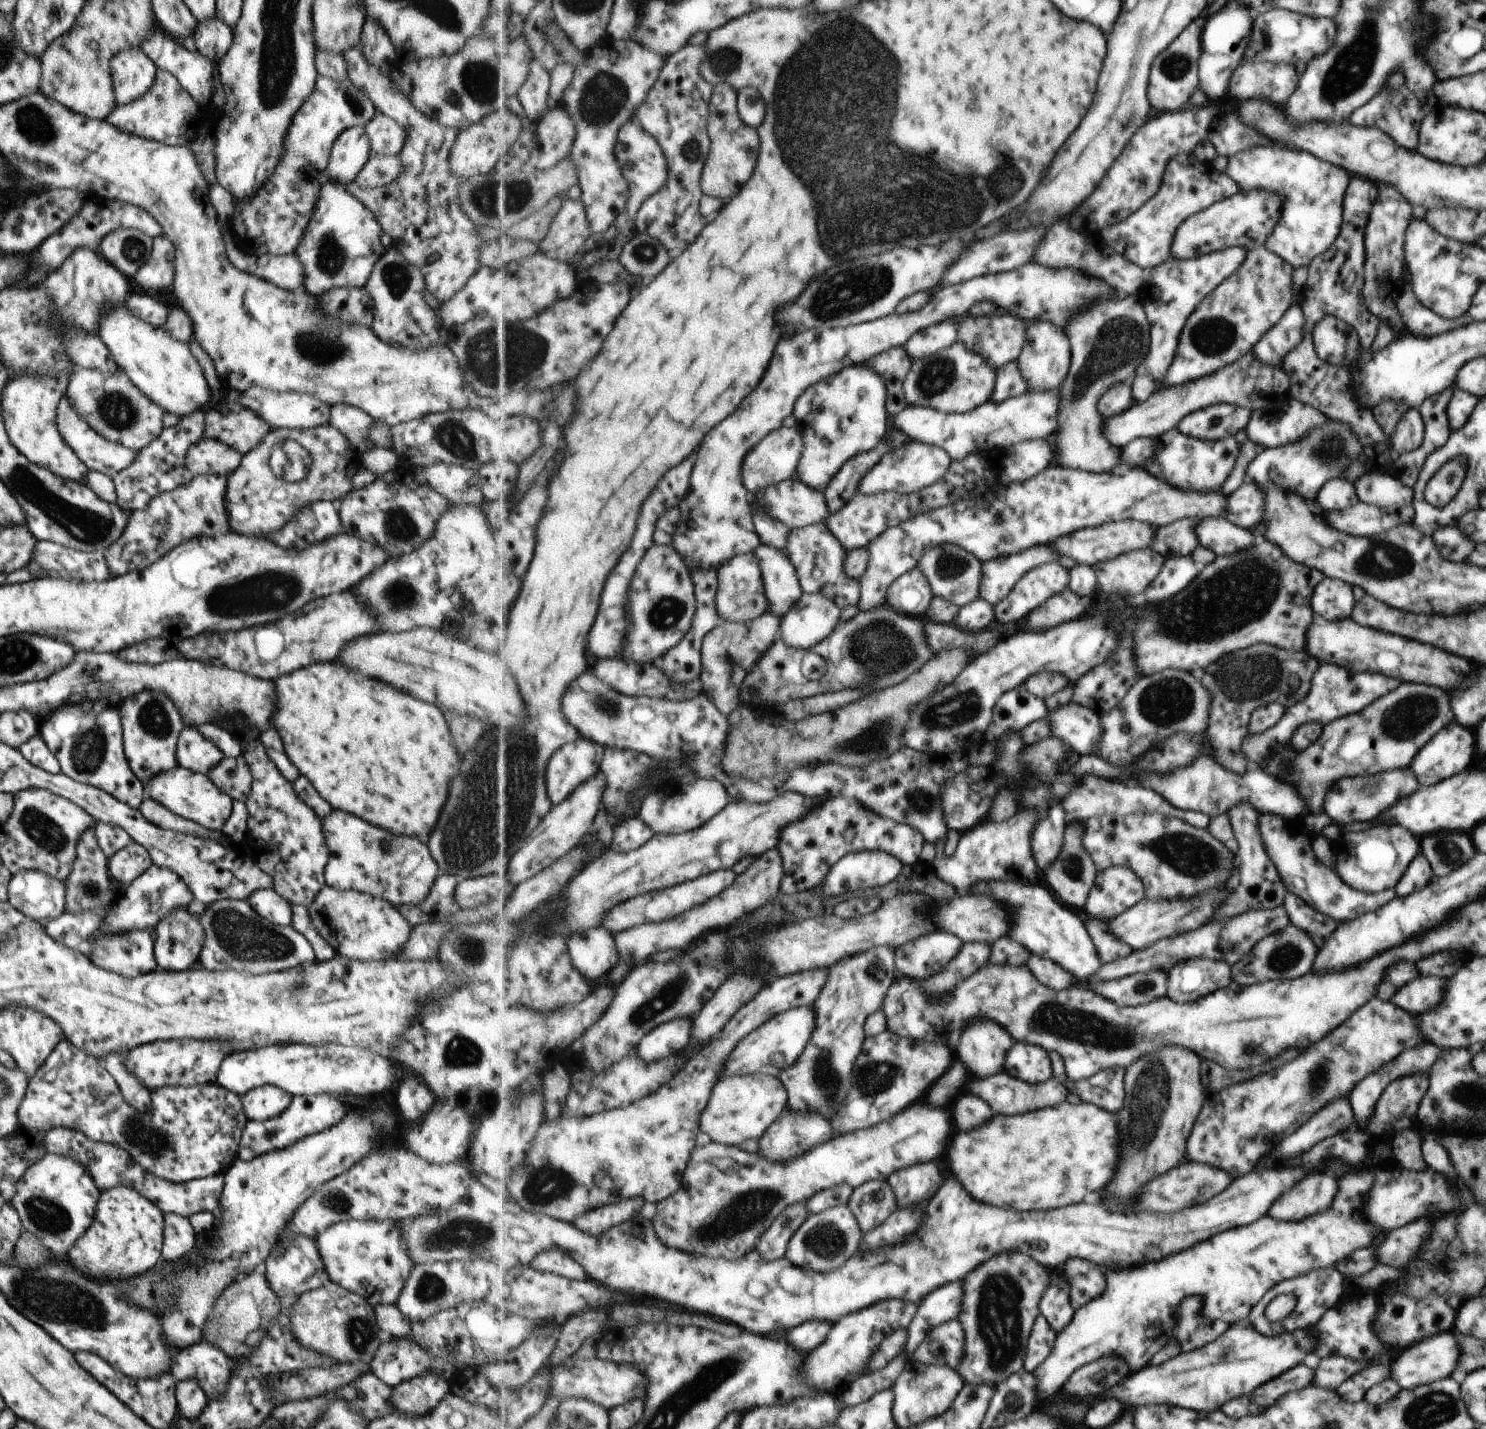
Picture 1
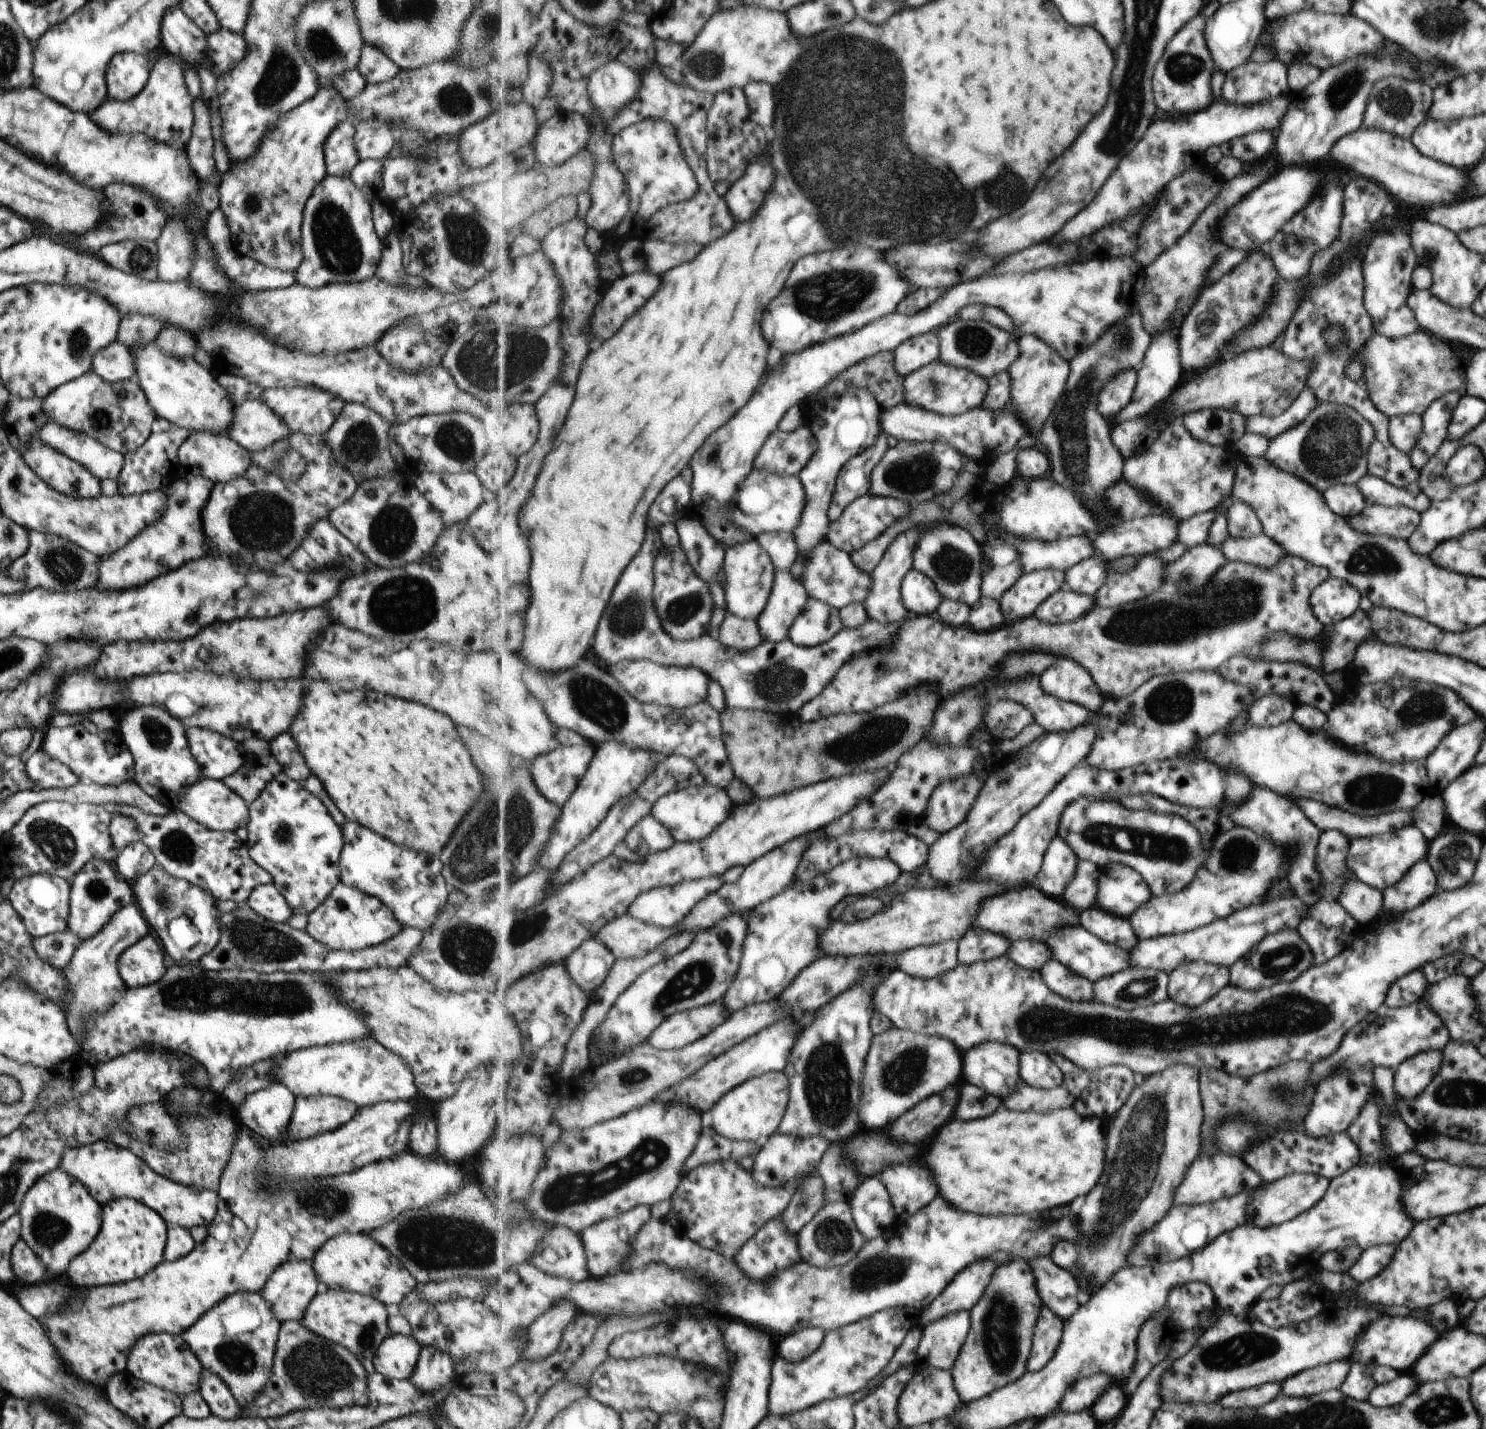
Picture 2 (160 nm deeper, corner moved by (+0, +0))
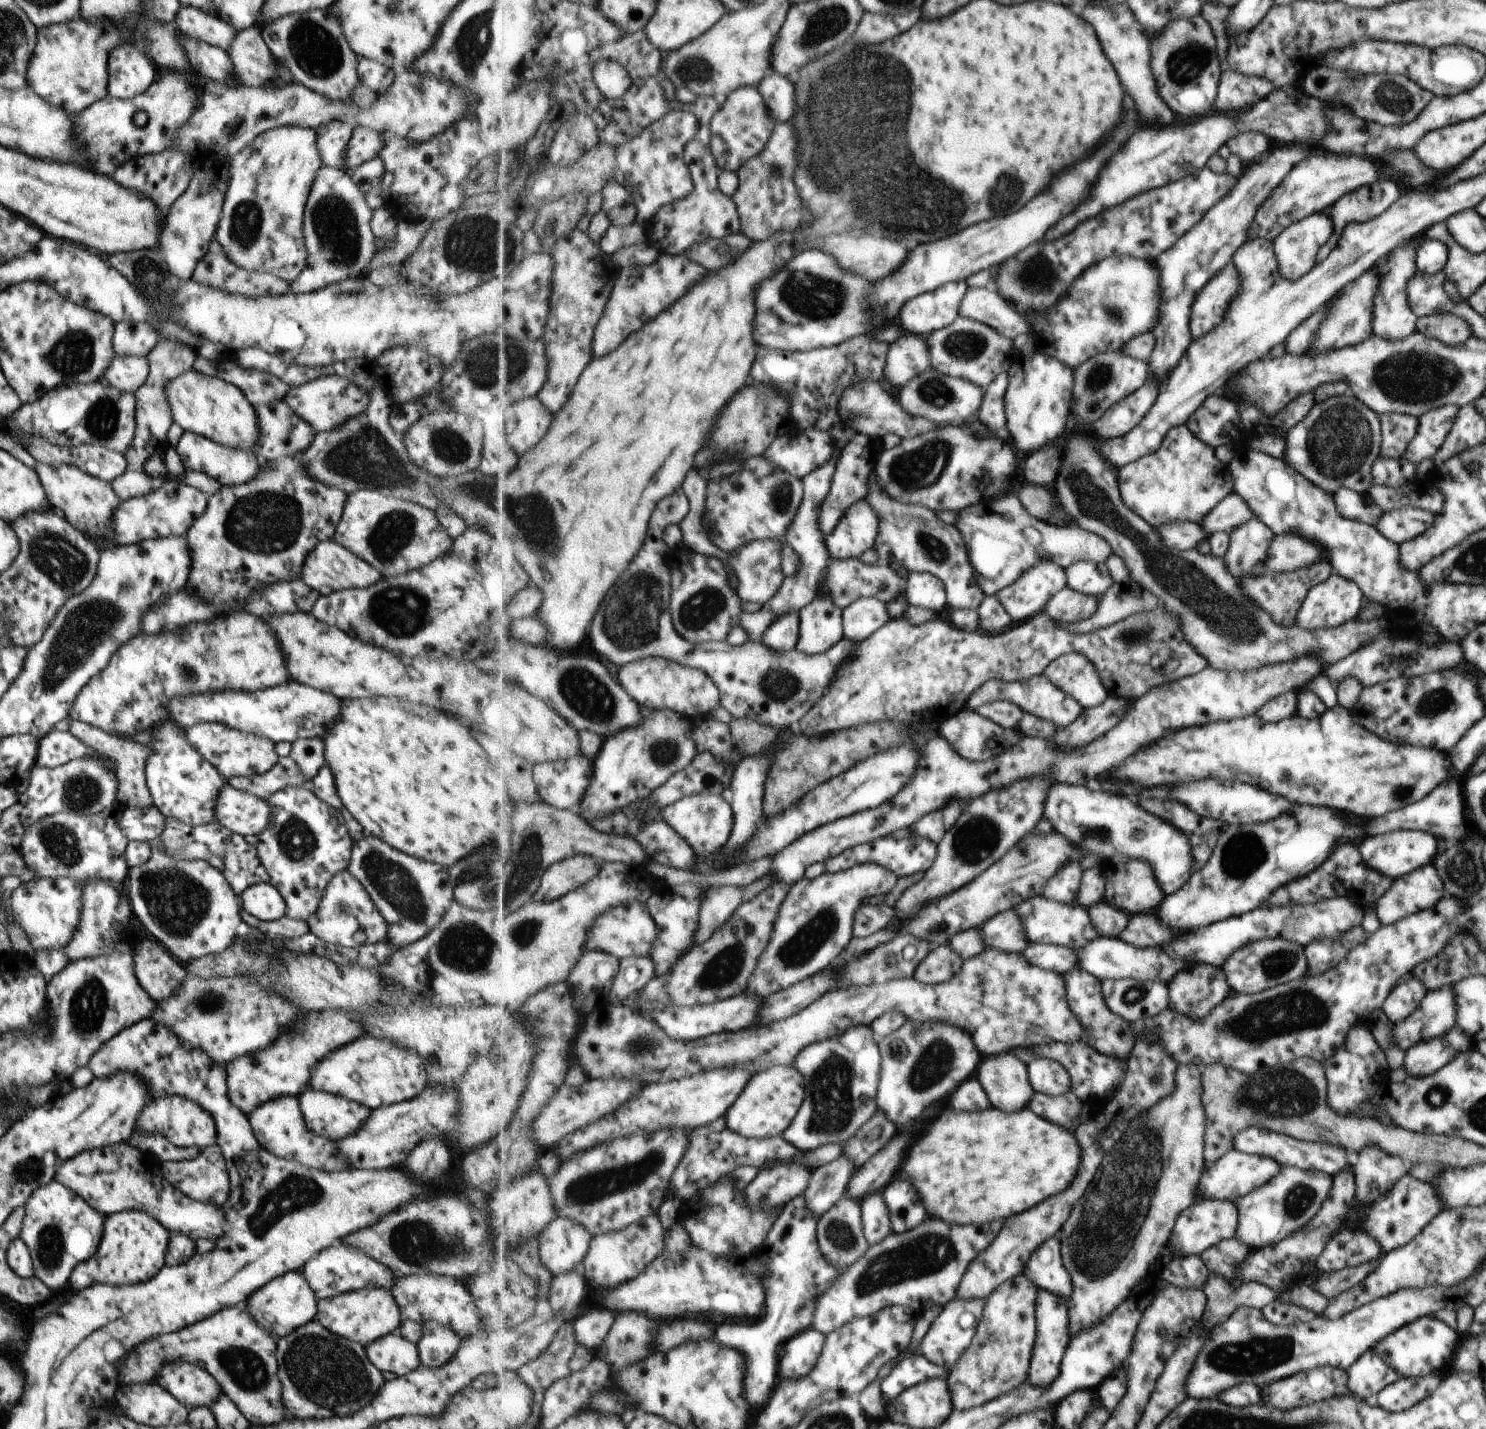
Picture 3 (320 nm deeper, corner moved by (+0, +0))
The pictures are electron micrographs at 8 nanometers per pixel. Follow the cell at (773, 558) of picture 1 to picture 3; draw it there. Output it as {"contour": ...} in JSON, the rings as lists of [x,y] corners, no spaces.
{"contour":[[[791,613],[783,615],[765,631],[762,642],[767,648],[778,653],[790,653],[797,650],[800,642],[800,615]]]}

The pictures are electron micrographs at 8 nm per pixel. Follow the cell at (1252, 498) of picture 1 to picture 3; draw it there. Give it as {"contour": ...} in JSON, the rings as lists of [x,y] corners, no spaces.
{"contour":[[[1251,518],[1236,526],[1228,535],[1228,545],[1222,560],[1234,577],[1258,577],[1267,572],[1264,560],[1275,534],[1265,524]]]}

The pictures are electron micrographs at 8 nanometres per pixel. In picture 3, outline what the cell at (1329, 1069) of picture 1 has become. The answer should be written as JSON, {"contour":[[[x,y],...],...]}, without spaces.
{"contour":[[[1451,985],[1428,991],[1403,1023],[1392,1024],[1397,1046],[1406,1051],[1422,1040],[1445,1035],[1456,1024],[1456,1008]]]}

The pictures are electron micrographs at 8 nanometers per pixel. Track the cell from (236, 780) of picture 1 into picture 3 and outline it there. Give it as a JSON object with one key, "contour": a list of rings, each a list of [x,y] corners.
{"contour":[[[279,757],[277,762],[267,772],[248,777],[232,777],[227,784],[234,789],[254,794],[264,801],[274,792],[285,787],[303,787],[310,790],[310,780],[301,774],[300,768],[292,758]]]}

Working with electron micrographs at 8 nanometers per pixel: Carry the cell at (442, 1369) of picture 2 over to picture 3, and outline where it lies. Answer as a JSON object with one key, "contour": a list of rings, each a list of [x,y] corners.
{"contour":[[[433,1319],[421,1321],[420,1327],[422,1333],[415,1344],[419,1362],[429,1368],[440,1367],[454,1355],[461,1338],[452,1328]]]}

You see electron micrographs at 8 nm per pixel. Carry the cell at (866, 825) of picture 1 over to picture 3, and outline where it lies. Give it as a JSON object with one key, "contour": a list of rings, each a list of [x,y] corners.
{"contour":[[[894,836],[877,839],[875,843],[859,845],[850,851],[842,852],[839,856],[834,856],[826,861],[826,872],[836,873],[855,864],[877,863],[885,868],[895,871],[901,876],[913,876],[917,872],[931,871],[938,859],[938,844],[932,840],[921,837],[909,837],[896,839]]]}

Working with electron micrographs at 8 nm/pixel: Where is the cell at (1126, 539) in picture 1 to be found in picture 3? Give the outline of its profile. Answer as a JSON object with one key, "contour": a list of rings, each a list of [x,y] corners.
{"contour":[[[1177,521],[1155,527],[1161,535],[1166,547],[1177,551],[1197,550],[1197,545],[1207,539],[1206,532],[1200,523]]]}

